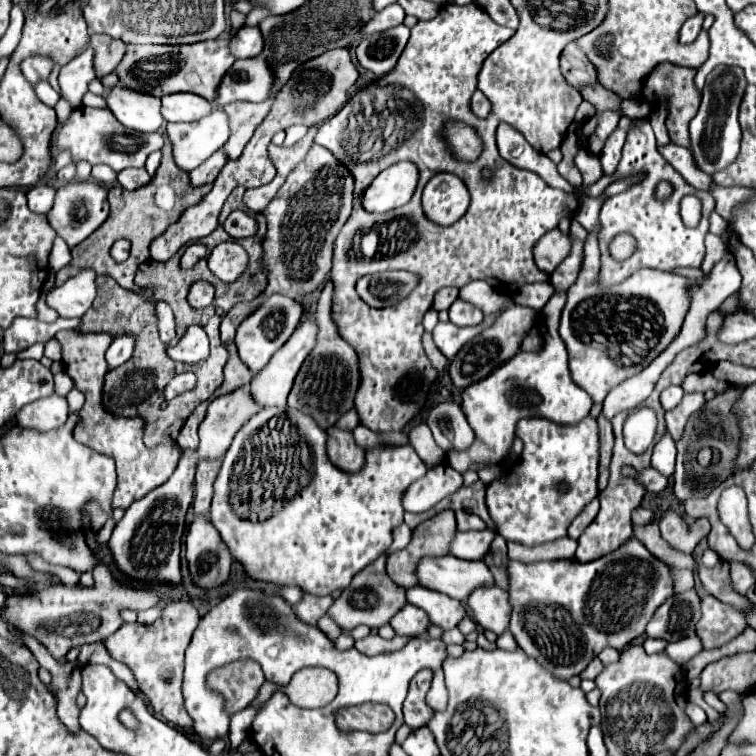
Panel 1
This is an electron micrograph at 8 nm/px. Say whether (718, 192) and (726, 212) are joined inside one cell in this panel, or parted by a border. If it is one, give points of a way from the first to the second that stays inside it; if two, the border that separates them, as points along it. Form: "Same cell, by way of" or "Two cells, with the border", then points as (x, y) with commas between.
Same cell, by way of (722, 202)

